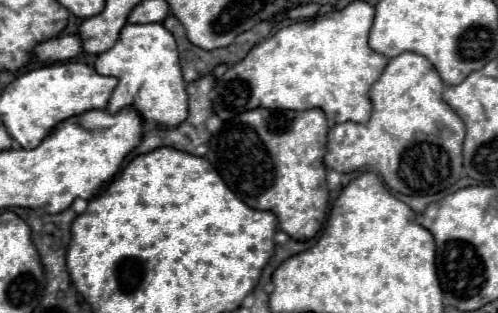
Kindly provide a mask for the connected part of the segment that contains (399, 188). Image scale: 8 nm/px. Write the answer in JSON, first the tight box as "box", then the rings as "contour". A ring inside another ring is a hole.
{"box":[324,51,466,195],"contour":[[[406,51],[398,57],[392,57],[380,79],[370,89],[370,99],[374,105],[370,121],[340,123],[330,129],[324,157],[326,167],[340,173],[356,171],[360,167],[376,169],[392,191],[404,195],[432,195],[452,187],[462,177],[462,143],[466,137],[466,125],[458,113],[442,99],[444,89],[444,81],[424,55]]]}

